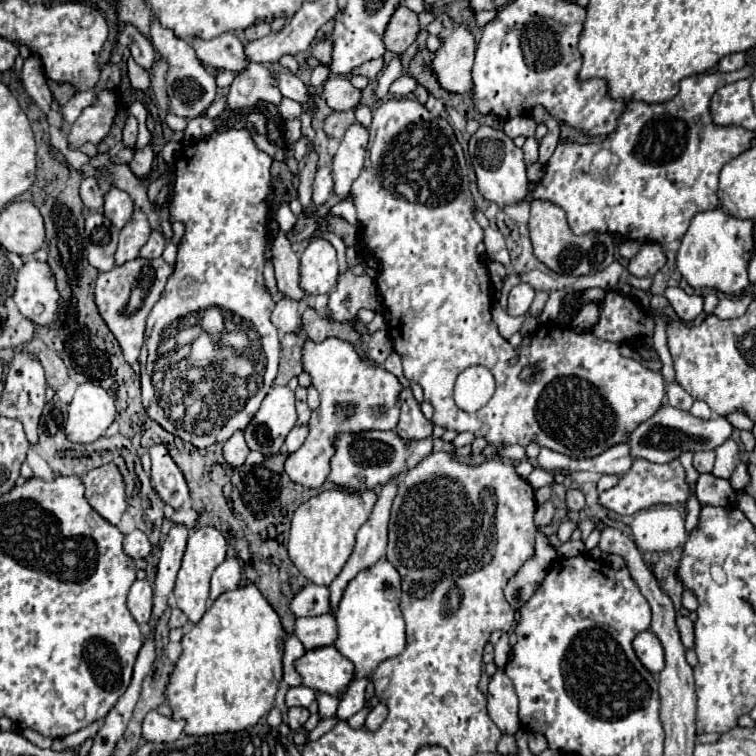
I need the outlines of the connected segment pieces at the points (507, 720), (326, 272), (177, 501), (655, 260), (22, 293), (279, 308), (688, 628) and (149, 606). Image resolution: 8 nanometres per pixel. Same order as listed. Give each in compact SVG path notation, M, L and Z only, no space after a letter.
M499 670L489 682L487 710L503 734L515 734L519 730L521 722L517 714L517 694L503 670Z
M323 238L309 242L307 250L301 254L299 286L305 290L305 294L311 296L329 294L337 284L337 276L339 276L339 264L335 248Z
M165 444L151 446L149 454L153 462L151 482L155 492L165 504L173 508L181 508L189 500L189 488L187 488L183 472L169 456L169 450L165 450Z
M647 242L643 244L643 248L629 260L627 270L633 276L653 276L655 272L659 272L659 268L667 262L663 250L659 244L655 242Z
M35 258L27 260L17 276L13 300L21 314L33 324L53 326L59 314L61 294L57 294L51 266Z
M283 296L273 310L271 316L273 324L279 328L279 332L295 332L299 328L299 312L297 312L297 300L291 300Z
M679 616L677 618L677 626L679 626L679 634L681 634L681 640L683 640L683 646L687 648L687 650L691 650L691 648L695 648L695 624L689 620L689 618L685 618L685 616Z
M135 580L129 596L127 596L127 608L137 620L137 624L145 624L151 618L153 610L153 588L147 580Z

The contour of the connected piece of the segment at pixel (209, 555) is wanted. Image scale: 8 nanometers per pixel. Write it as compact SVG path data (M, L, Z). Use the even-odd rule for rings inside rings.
M205 526L205 528L197 528L189 534L187 540L187 548L185 548L185 556L183 556L183 564L181 570L177 574L177 582L175 582L175 602L177 608L195 624L201 620L201 616L207 610L207 600L209 600L209 580L211 574L215 572L217 566L221 566L221 562L225 562L225 550L227 550L227 542L223 538L223 534L219 530L215 530L213 526Z

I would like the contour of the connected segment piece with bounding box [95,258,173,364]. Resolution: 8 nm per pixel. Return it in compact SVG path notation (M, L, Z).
M135 258L123 266L115 266L109 272L101 272L97 282L95 282L95 302L97 308L117 338L123 356L129 364L137 362L139 350L143 346L143 332L145 332L145 318L151 312L153 304L159 300L163 294L167 278L173 274L173 266L167 264L163 258L155 260L145 260L145 258Z

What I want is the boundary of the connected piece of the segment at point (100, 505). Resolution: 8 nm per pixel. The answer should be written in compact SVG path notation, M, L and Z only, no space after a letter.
M107 464L101 468L95 468L83 476L85 484L85 498L101 518L105 518L109 524L117 526L127 502L125 502L125 486L123 478L115 464Z

